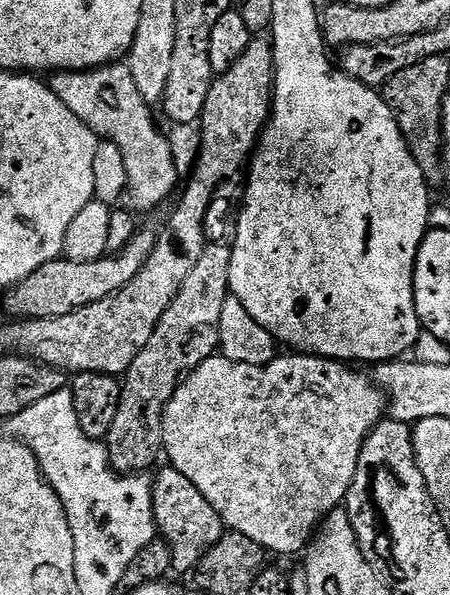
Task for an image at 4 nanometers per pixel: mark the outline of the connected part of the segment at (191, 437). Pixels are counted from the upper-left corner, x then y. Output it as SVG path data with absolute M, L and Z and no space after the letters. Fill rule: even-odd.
M216 353L210 359L206 359L183 378L182 382L174 390L172 401L166 403L164 413L164 455L169 466L174 467L204 497L208 497L208 505L220 513L223 524L229 530L240 533L256 545L260 545L268 553L274 551L278 555L294 555L305 552L309 542L318 530L318 524L330 514L343 506L348 489L352 485L352 477L356 477L356 465L360 461L360 453L364 441L370 436L371 429L377 423L382 422L388 411L388 400L381 387L374 382L369 374L361 375L361 370L347 365L337 359L322 359L318 355L303 355L301 353L282 353L277 359L273 359L268 365L240 365L236 361L228 361L221 353Z

